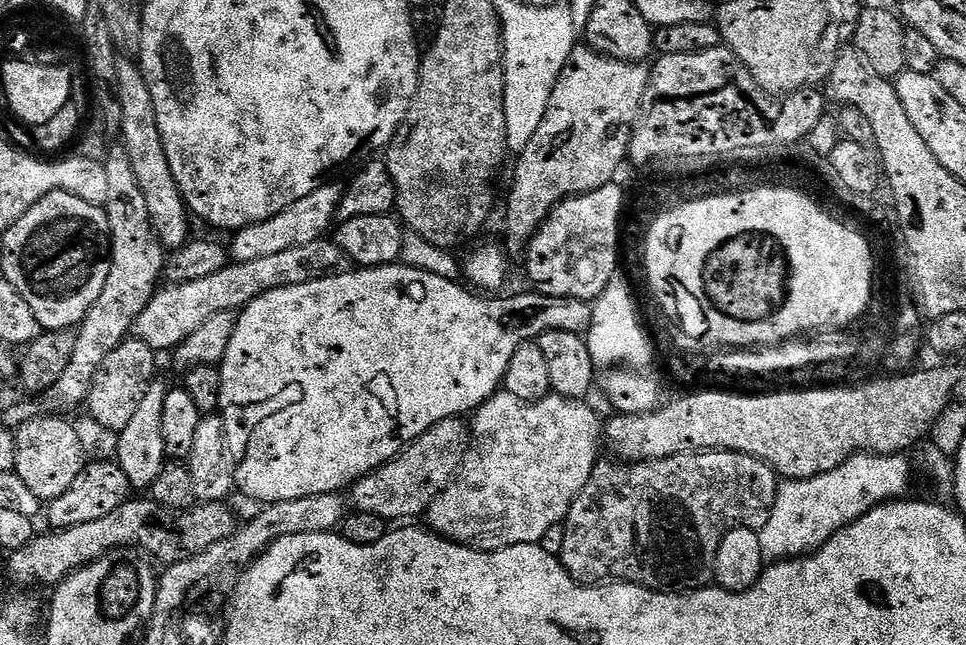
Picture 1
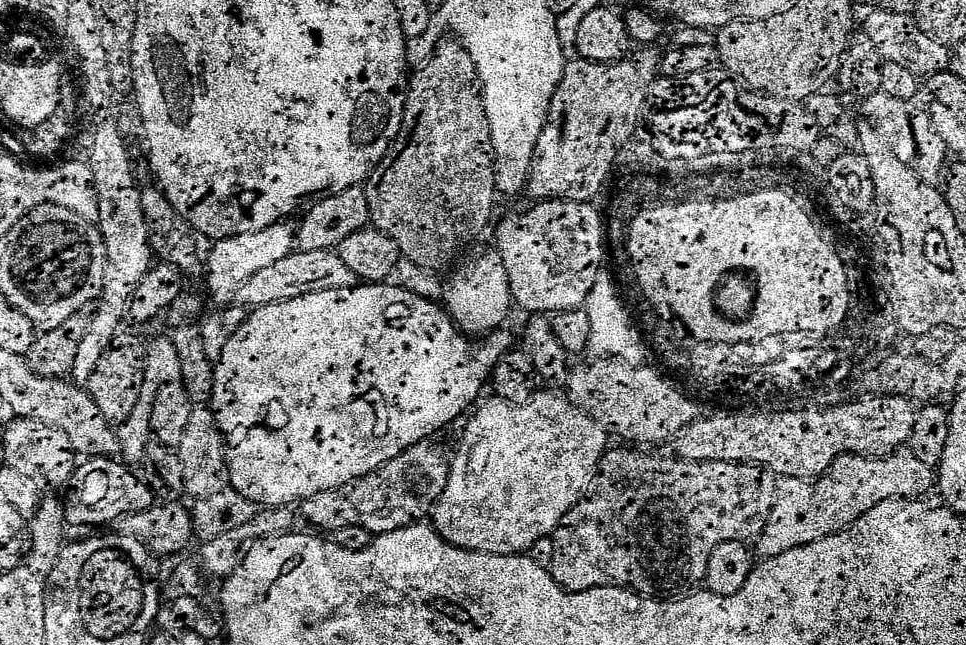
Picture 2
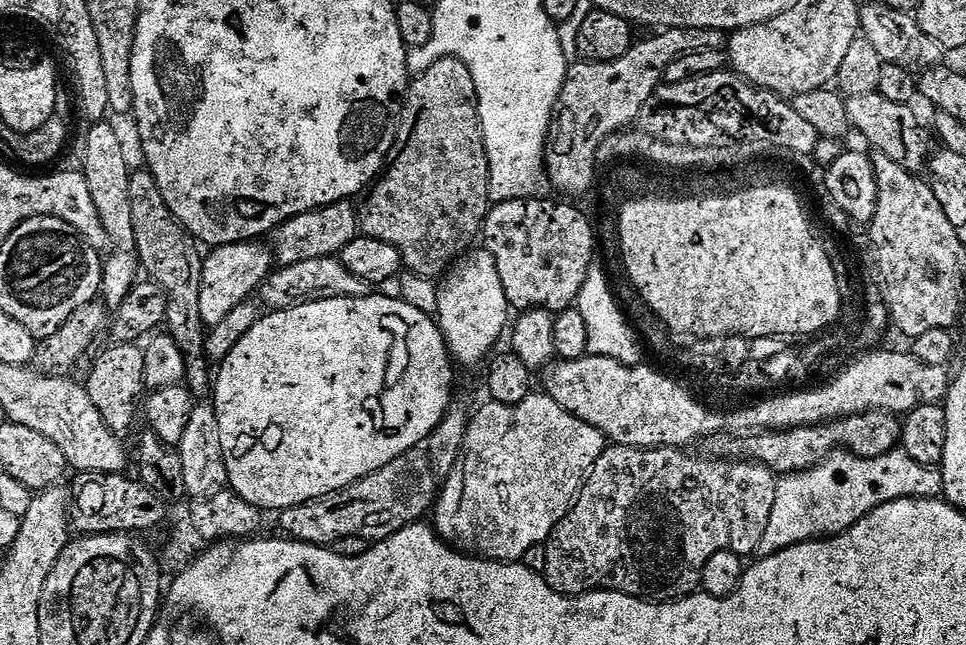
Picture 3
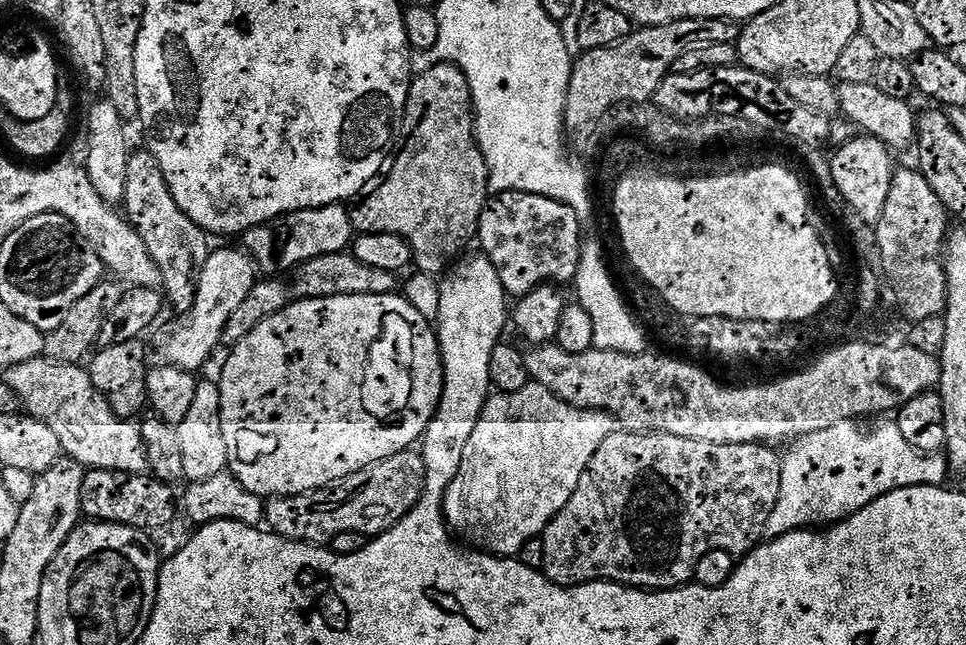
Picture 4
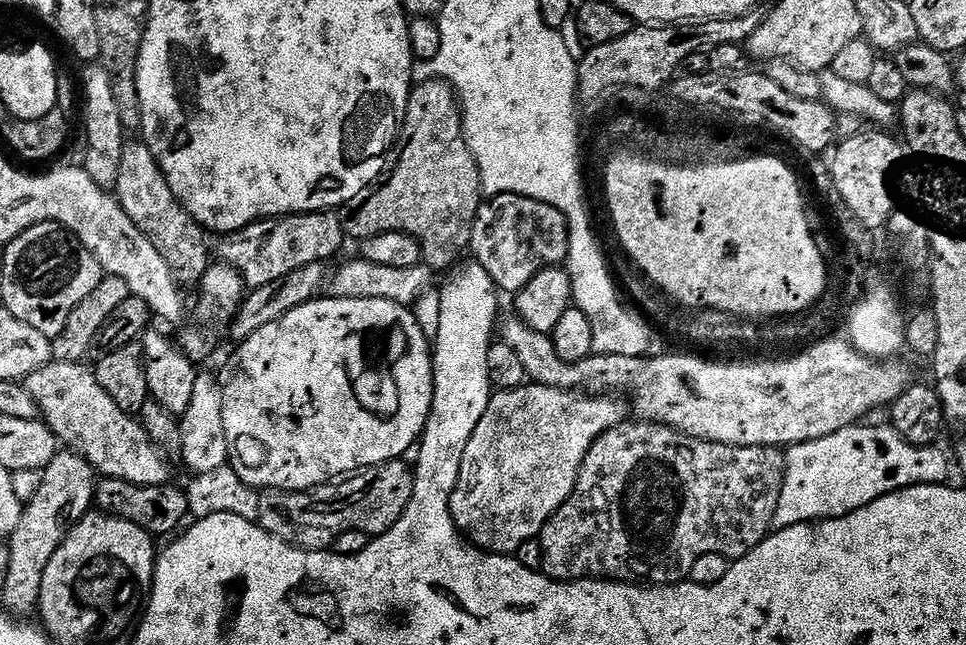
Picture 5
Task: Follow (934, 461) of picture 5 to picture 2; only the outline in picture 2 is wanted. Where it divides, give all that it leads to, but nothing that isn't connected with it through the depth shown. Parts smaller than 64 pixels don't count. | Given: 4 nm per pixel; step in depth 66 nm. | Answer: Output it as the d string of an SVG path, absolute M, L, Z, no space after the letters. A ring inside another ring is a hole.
M901 450L894 456L883 458L839 456L828 472L814 480L795 480L789 476L777 479L776 505L772 507L772 513L762 537L762 544L768 547L766 550L768 556L780 556L792 548L801 548L810 542L818 542L822 538L831 536L834 532L841 532L843 528L855 524L858 518L874 510L874 506L878 506L884 500L924 498L931 488L933 491L933 469L929 465L918 462L918 458L913 456L911 451Z

